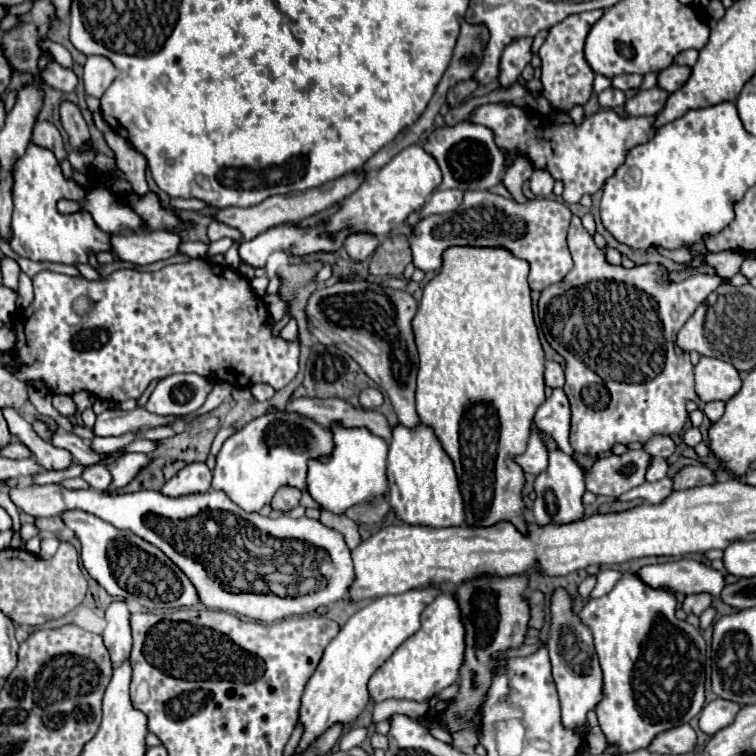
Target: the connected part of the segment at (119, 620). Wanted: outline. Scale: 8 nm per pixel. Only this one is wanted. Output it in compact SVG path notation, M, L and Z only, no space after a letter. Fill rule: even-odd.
M114 600L106 610L106 628L104 628L104 644L110 652L112 666L122 664L132 648L130 636L130 610L126 600Z

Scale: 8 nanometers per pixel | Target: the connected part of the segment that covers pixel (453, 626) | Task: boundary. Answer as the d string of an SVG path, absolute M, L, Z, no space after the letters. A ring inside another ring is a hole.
M438 594L436 600L424 608L420 620L420 630L404 640L398 650L372 674L368 690L376 702L388 698L426 700L460 678L460 664L464 662L464 624L460 624L456 598L452 594Z

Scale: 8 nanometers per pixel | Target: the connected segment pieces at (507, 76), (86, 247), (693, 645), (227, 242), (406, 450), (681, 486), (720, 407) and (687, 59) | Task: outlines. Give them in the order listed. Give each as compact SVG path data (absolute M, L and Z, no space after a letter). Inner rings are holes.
M520 38L508 44L508 48L504 48L500 58L500 76L498 76L500 88L510 88L512 84L518 82L520 72L532 58L530 46L532 46L532 38Z
M28 144L26 154L12 164L12 242L10 248L28 260L34 262L56 262L56 264L88 264L90 254L112 252L108 248L108 232L100 232L96 224L92 224L92 216L88 212L74 212L72 216L64 216L56 208L56 200L84 200L86 192L90 192L104 174L98 176L90 172L90 180L86 184L78 184L74 178L64 178L60 162L56 160L50 148L40 148L38 144Z
M626 574L602 598L588 600L580 618L592 630L600 668L604 674L602 700L596 704L596 716L608 744L616 746L620 754L630 754L648 748L652 740L666 730L688 724L700 714L704 706L704 662L706 642L698 628L676 620L676 598L666 590L652 590L638 580L636 574Z
M223 238L215 242L211 242L208 248L208 255L224 254L231 248L234 241L231 238Z
M420 422L414 428L396 424L392 428L392 440L388 444L388 484L388 502L400 520L432 528L460 526L464 522L464 500L454 464L426 424Z
M684 466L676 472L676 476L672 478L674 482L674 490L686 490L686 488L694 488L700 484L712 484L714 482L714 472L704 468L704 466Z
M714 400L714 402L708 402L706 406L704 406L704 414L712 420L712 422L716 422L722 414L724 414L724 402L722 400Z
M684 50L684 52L680 52L678 56L674 59L674 62L676 64L679 64L680 66L694 66L696 64L696 58L698 58L698 52L696 50Z

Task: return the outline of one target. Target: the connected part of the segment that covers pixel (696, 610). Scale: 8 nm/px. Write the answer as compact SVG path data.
M692 594L692 596L686 596L684 598L684 602L682 602L682 610L686 612L686 614L702 614L708 606L710 606L710 602L712 602L712 596L710 594Z

